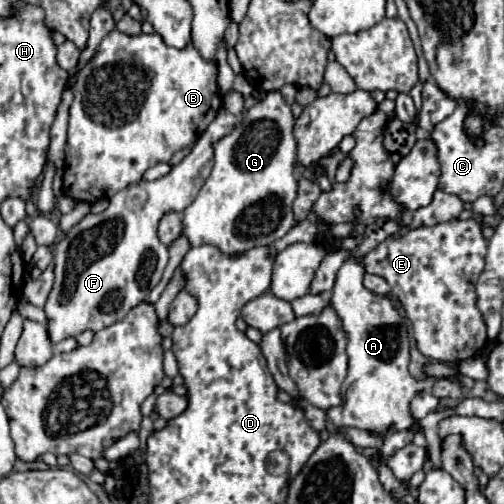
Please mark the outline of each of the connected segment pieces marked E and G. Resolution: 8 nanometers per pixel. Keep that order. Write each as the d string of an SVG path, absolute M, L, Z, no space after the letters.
M456 218L444 224L436 224L430 228L416 228L402 236L386 238L382 244L378 244L378 248L366 254L364 266L368 274L382 276L392 286L392 296L404 306L406 316L412 322L418 350L430 360L460 364L462 360L480 354L486 344L486 324L476 306L478 294L474 284L482 274L484 258L486 258L486 240L482 236L480 224L474 218L470 220Z
M268 92L264 100L246 110L240 124L236 124L228 136L212 144L212 174L196 200L182 214L184 236L190 240L190 246L206 242L218 246L226 254L244 252L280 240L294 226L292 202L298 190L294 178L294 122L296 118L282 100L282 94Z

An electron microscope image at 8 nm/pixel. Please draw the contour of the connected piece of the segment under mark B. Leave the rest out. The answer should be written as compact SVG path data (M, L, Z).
M112 30L96 48L94 56L90 58L90 62L80 70L76 86L74 86L74 102L70 106L70 120L68 120L68 142L66 142L66 168L64 168L64 194L70 196L76 202L96 202L100 198L112 198L118 190L140 182L144 172L158 164L158 162L170 162L170 158L180 152L182 148L190 146L194 140L198 140L202 136L202 132L208 128L208 124L214 120L216 112L220 110L220 92L218 92L218 84L216 84L216 74L218 74L218 66L204 62L198 54L198 50L190 44L184 50L178 48L170 48L164 44L164 40L158 34L140 34L140 36L128 36L120 30Z

